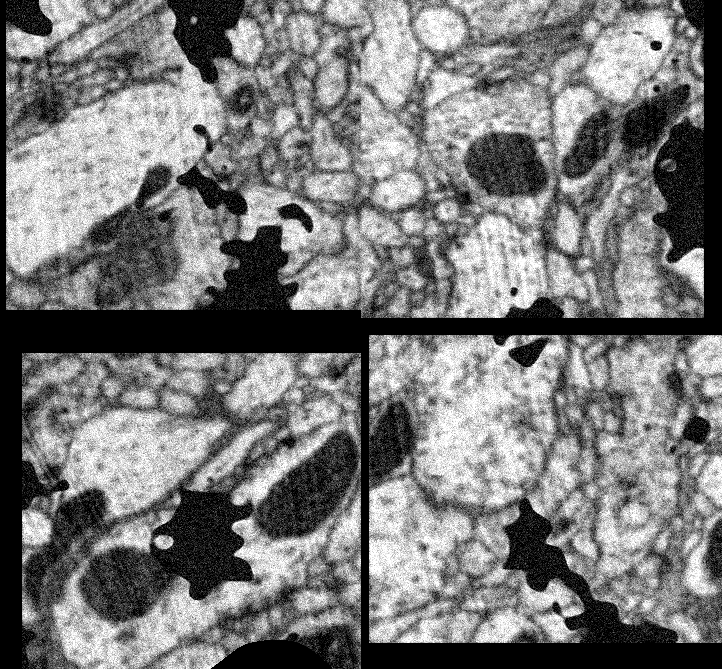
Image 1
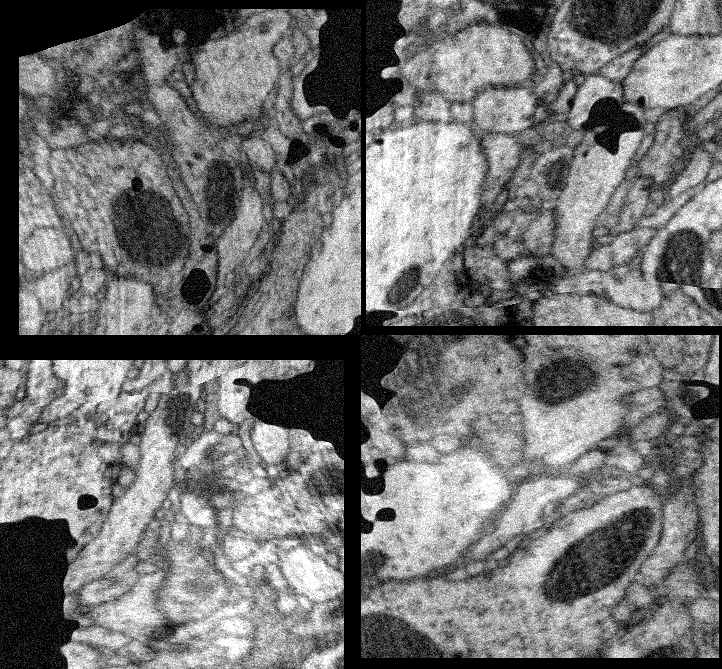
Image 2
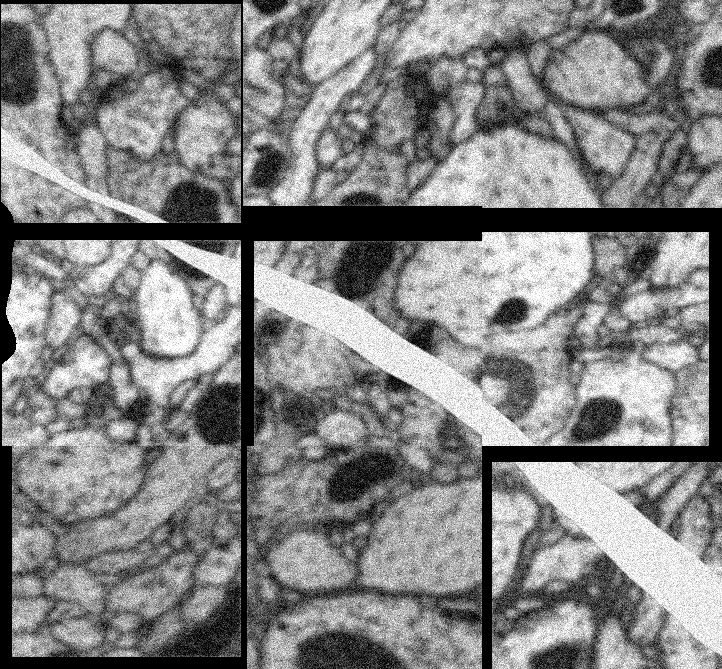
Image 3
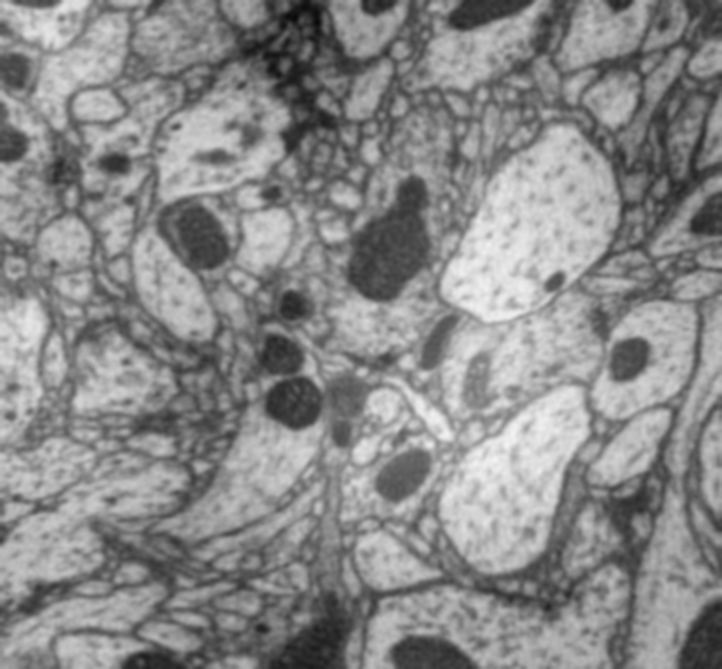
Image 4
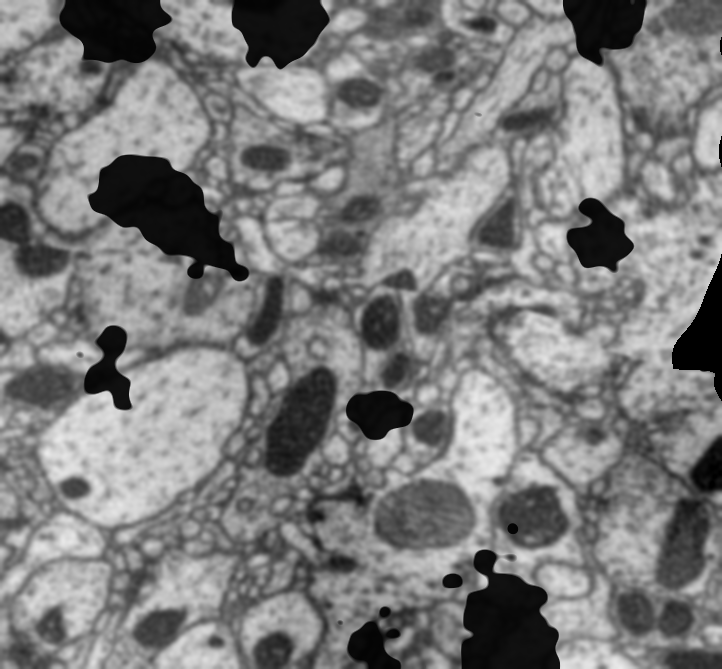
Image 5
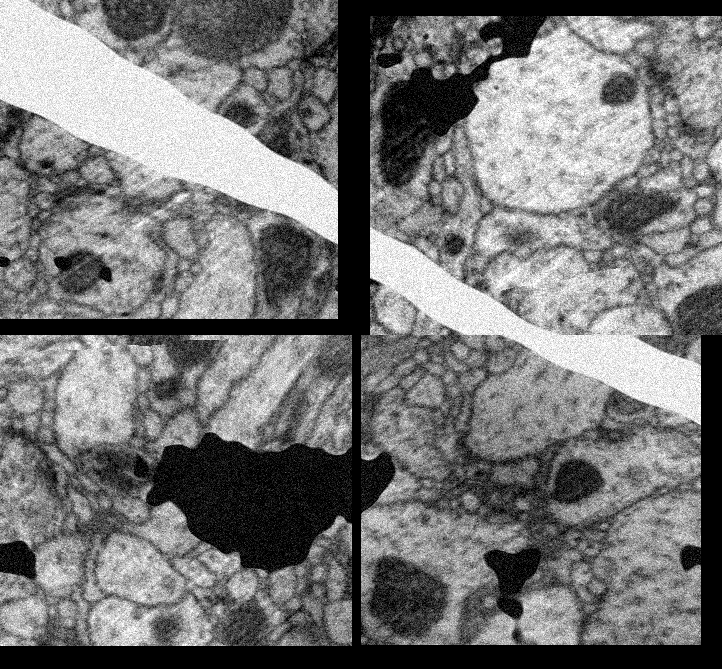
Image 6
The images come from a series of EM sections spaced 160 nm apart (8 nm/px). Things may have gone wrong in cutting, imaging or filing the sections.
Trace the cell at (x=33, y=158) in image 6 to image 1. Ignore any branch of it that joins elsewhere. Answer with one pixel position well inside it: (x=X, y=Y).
(x=396, y=194)

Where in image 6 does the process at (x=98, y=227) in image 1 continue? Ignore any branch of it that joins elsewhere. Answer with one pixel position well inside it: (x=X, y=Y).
(x=565, y=120)

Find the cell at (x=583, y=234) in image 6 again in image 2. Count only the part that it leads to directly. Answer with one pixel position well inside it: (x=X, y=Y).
(x=618, y=251)

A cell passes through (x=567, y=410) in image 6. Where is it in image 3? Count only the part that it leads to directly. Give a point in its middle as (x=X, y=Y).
(x=436, y=541)

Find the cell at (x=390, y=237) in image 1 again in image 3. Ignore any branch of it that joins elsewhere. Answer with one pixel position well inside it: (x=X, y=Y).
(x=64, y=316)

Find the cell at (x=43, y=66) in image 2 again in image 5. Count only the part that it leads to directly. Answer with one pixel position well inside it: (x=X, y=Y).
(x=561, y=580)

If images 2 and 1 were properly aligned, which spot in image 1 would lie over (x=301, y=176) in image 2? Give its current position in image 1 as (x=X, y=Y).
(x=20, y=104)

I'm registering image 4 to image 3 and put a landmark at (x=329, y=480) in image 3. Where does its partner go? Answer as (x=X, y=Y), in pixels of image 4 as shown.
(x=376, y=472)

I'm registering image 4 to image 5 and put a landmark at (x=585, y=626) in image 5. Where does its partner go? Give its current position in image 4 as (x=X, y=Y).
(x=72, y=68)

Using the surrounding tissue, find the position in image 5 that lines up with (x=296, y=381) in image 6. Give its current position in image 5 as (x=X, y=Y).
(x=369, y=196)

